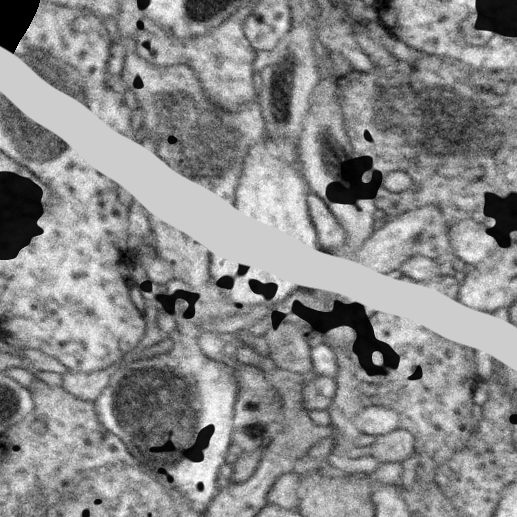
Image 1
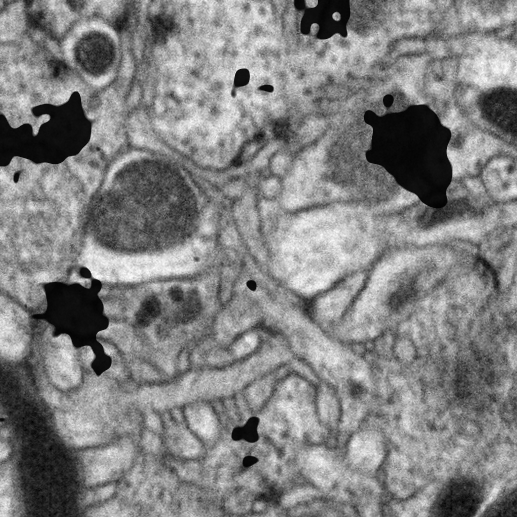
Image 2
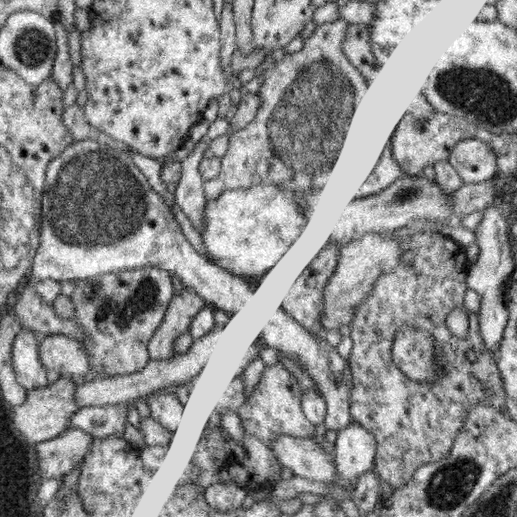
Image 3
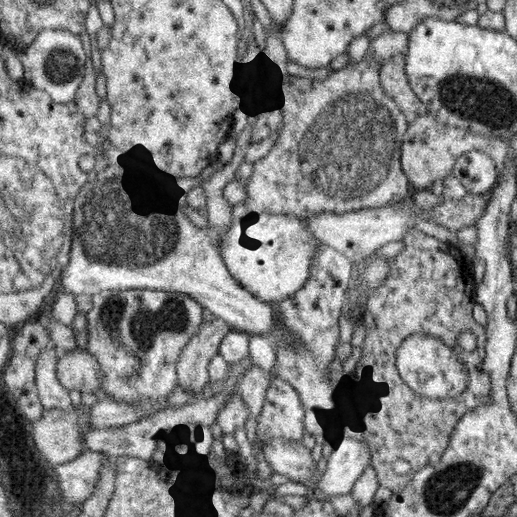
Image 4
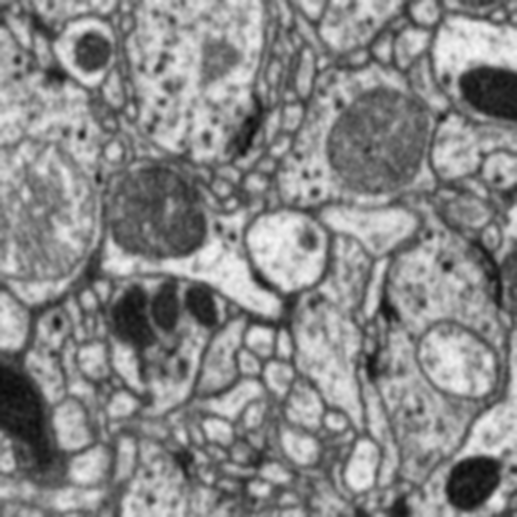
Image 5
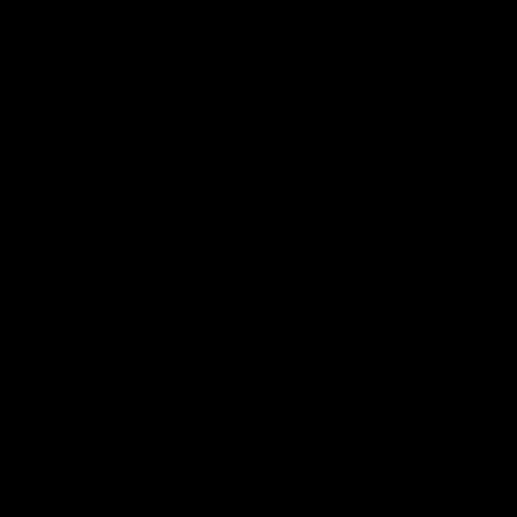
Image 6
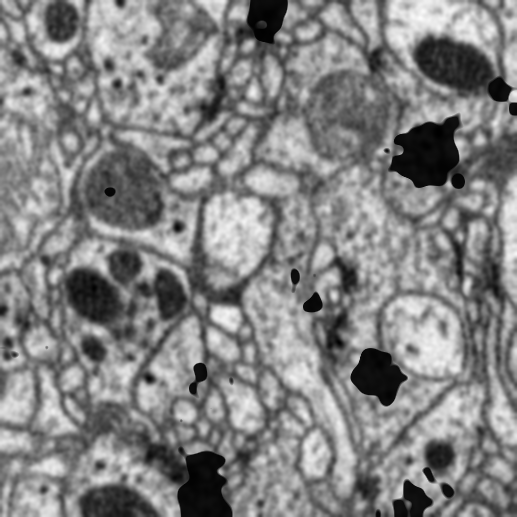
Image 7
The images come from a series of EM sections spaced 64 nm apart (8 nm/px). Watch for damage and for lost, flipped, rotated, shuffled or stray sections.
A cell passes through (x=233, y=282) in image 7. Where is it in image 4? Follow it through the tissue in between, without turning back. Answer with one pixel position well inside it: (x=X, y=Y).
(x=272, y=255)

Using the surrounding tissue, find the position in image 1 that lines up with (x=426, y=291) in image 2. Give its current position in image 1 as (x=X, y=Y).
(x=347, y=142)

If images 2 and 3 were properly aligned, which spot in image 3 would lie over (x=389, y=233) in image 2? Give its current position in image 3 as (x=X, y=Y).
(x=356, y=218)

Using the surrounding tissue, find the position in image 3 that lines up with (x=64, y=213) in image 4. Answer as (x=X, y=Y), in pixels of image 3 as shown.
(x=36, y=193)

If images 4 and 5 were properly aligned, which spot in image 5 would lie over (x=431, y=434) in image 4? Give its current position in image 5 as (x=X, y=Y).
(x=453, y=430)

